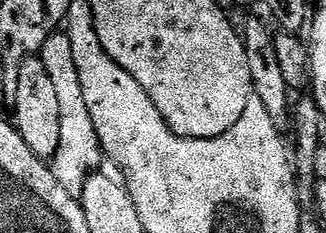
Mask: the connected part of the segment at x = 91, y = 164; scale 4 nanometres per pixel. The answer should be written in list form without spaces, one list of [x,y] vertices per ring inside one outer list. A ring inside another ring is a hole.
[[[56,33],[45,41],[41,58],[49,77],[53,80],[61,113],[60,145],[50,160],[51,172],[61,181],[65,193],[79,197],[88,179],[105,163],[103,146],[93,129],[93,117],[89,117],[89,105],[85,105],[85,93],[81,93],[81,77],[77,77],[77,65],[73,62],[73,45],[69,45],[66,33]]]

